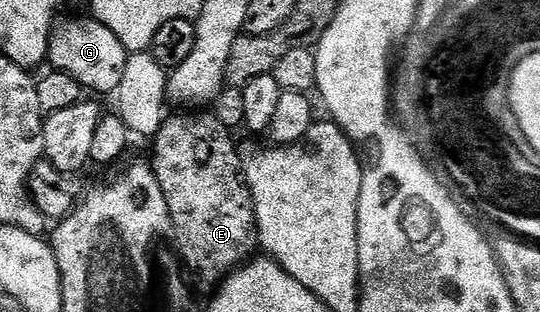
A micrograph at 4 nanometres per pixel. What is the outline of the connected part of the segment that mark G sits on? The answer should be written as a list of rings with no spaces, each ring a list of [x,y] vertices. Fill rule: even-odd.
[[[101,26],[60,27],[48,41],[47,61],[55,71],[69,75],[85,91],[112,94],[119,88],[129,60],[128,51],[108,29]]]

